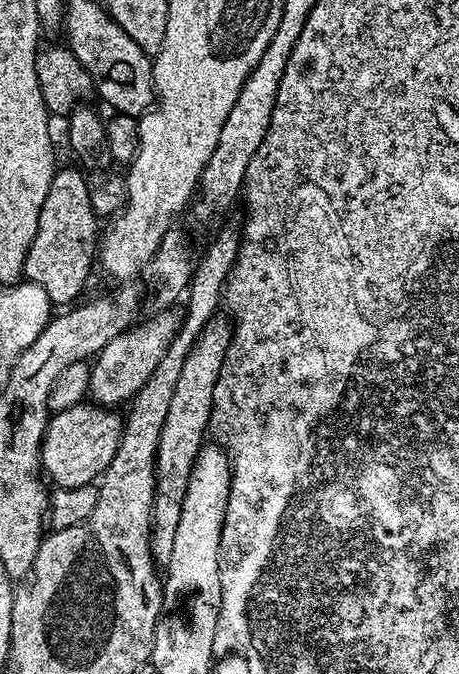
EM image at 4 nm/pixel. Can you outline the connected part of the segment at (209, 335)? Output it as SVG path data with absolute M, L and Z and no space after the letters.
M223 314L212 317L212 321L202 330L198 342L190 350L182 366L178 386L174 386L174 399L166 414L166 426L162 428L156 451L156 501L152 507L152 557L157 565L166 566L170 553L174 550L174 530L178 530L178 520L182 518L182 506L186 498L186 488L190 486L190 474L200 449L206 443L212 423L214 388L223 370L224 360L230 355L234 324Z

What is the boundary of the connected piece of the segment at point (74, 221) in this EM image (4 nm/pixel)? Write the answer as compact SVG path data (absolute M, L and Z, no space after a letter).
M76 166L61 167L56 171L50 182L50 194L46 194L46 202L42 202L38 234L34 234L34 242L24 263L24 276L42 286L56 306L68 306L81 299L80 291L87 286L92 264L94 268L98 260L101 221L92 208L90 184L84 181L84 177L85 173Z

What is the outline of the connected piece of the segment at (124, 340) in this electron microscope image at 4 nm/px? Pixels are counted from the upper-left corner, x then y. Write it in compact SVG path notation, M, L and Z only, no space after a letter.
M173 306L166 311L149 315L150 318L145 324L137 323L127 332L118 334L114 342L106 342L106 346L90 364L92 374L88 391L91 399L100 406L127 405L136 392L142 390L146 378L154 374L158 362L162 362L166 350L180 330L183 315L181 309L178 311L178 308Z

